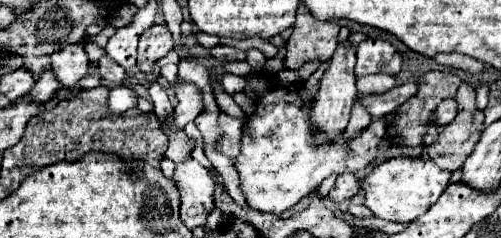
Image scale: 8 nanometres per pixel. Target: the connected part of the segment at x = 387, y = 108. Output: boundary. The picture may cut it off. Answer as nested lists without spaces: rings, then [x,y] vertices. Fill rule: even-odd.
[[[403,83],[403,85],[397,85],[395,89],[389,89],[387,93],[381,93],[381,95],[357,93],[357,97],[363,101],[363,105],[371,113],[371,117],[377,119],[377,117],[385,117],[385,115],[393,113],[397,109],[397,105],[401,105],[409,97],[413,97],[417,93],[417,89],[419,89],[419,83]]]

